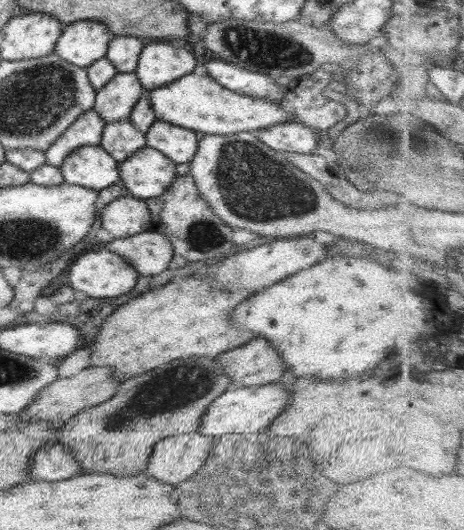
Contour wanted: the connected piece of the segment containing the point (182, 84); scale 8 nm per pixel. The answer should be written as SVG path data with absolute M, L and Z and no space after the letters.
M196 65L187 75L171 83L146 90L149 93L149 104L157 120L171 125L191 129L200 135L211 134L226 136L237 132L256 132L289 122L295 115L287 113L283 105L273 104L261 97L249 97L231 91L219 85L209 74L205 65Z

